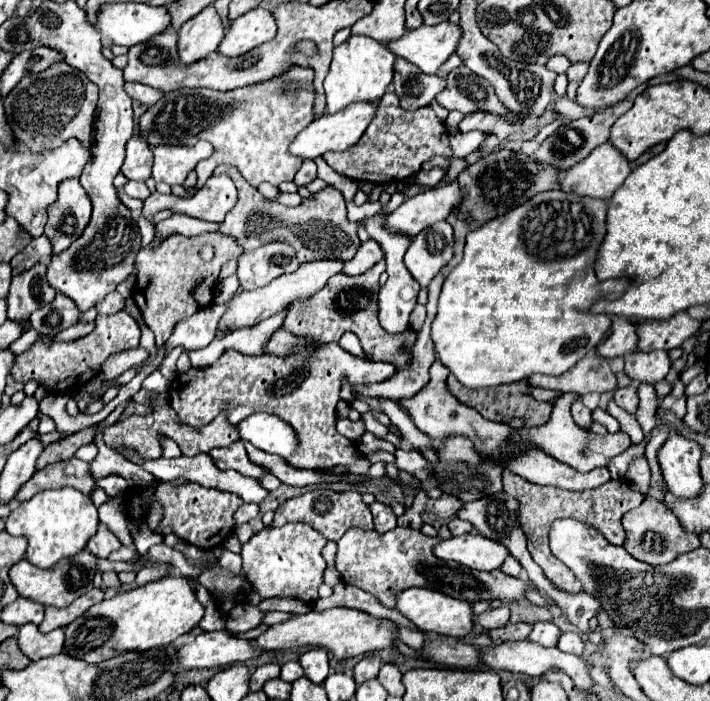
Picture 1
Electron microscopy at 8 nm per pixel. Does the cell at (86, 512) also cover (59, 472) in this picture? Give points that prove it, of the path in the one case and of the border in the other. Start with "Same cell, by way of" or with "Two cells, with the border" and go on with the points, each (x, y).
Two cells, with the border (16, 502), (29, 501), (34, 495), (40, 494), (42, 491), (63, 489), (64, 487), (72, 487), (73, 490), (81, 491), (84, 495), (90, 496)

